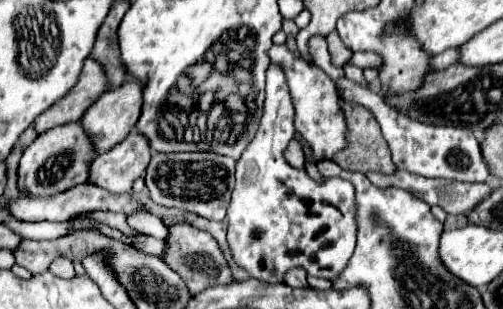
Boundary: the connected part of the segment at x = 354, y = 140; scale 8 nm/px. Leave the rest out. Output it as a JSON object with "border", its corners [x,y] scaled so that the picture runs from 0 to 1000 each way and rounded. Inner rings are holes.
{"border":[[[684,327],[680,346],[688,353],[684,366],[696,411],[696,437],[692,437],[696,476],[668,495],[660,521],[668,521],[680,547],[692,553],[783,560],[787,534],[775,508],[775,476],[767,469],[744,372],[720,340],[708,340],[700,327]]]}

